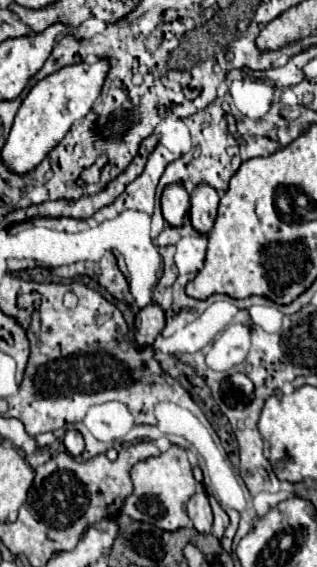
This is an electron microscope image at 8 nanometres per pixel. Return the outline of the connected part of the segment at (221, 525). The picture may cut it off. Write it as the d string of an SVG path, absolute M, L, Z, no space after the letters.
M210 497L210 505L212 505L212 511L214 511L214 535L218 537L218 539L222 539L222 535L224 535L224 531L226 531L226 527L228 527L228 515L226 515L226 511L220 507L220 503L216 503L216 499L214 497Z

